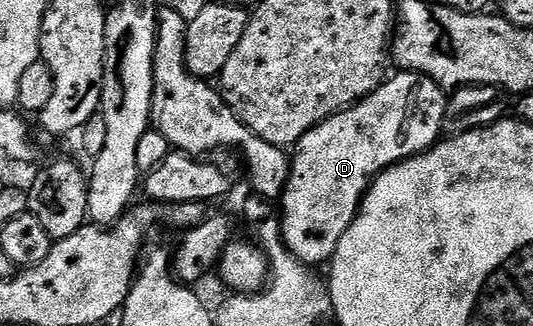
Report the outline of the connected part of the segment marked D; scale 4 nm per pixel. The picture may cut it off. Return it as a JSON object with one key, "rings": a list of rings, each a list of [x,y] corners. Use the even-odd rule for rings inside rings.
{"rings":[[[403,70],[389,75],[383,84],[378,86],[366,98],[356,101],[341,112],[335,112],[318,126],[311,128],[294,145],[290,159],[290,178],[284,187],[284,195],[278,201],[280,213],[280,233],[284,236],[284,245],[302,263],[309,266],[327,265],[331,261],[334,250],[338,250],[338,242],[342,242],[342,234],[350,230],[350,222],[354,222],[364,194],[368,187],[376,181],[377,176],[390,166],[418,156],[441,139],[444,130],[444,111],[448,105],[446,93],[428,76],[417,72]]]}

